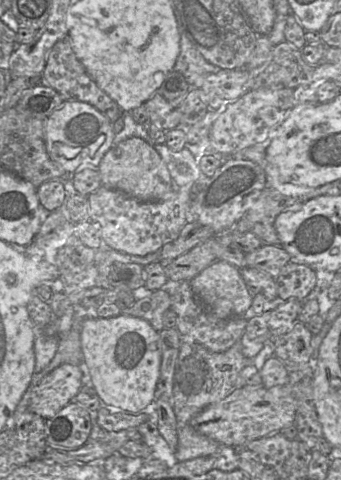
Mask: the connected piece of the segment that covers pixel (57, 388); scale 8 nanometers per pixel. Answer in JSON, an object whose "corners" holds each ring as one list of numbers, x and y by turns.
{"corners":[[70,363,59,365,34,388,30,399,31,411,44,420,55,416,74,401,83,386,82,377,79,366]]}

